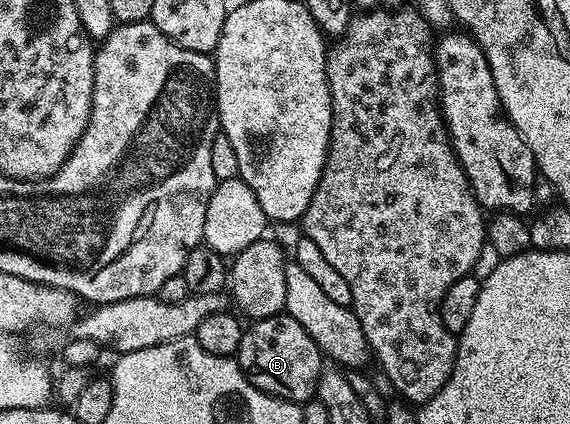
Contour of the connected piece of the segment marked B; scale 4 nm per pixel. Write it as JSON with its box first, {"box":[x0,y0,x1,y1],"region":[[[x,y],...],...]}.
{"box":[235,315,322,406],"region":[[[290,315],[251,321],[244,329],[235,359],[239,360],[245,378],[271,396],[281,396],[283,400],[291,400],[301,406],[316,396],[322,371],[322,353],[314,338],[310,338],[310,334],[306,334],[306,330],[302,330],[302,326],[298,326]]]}

